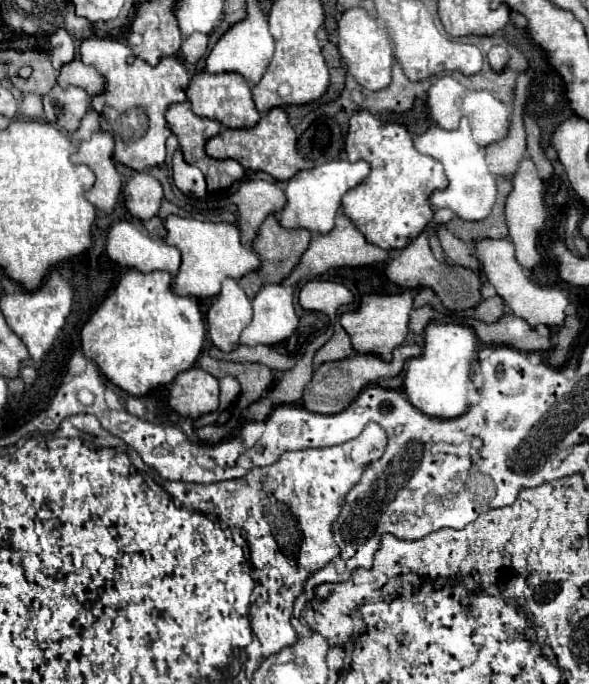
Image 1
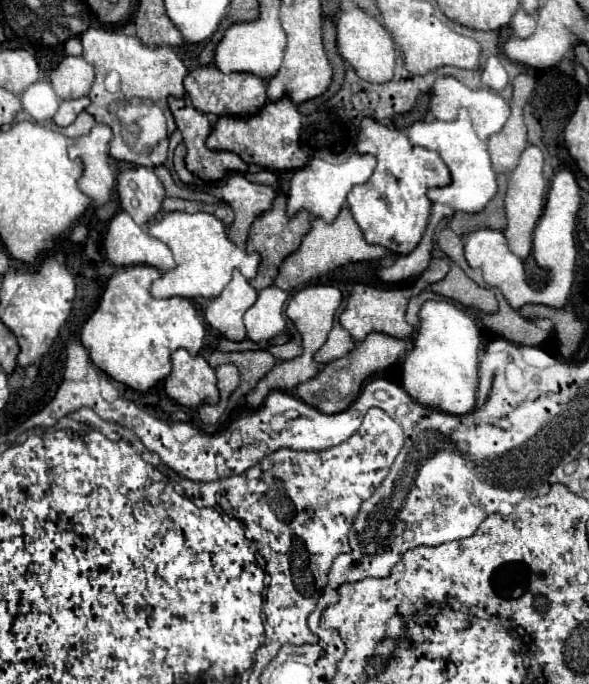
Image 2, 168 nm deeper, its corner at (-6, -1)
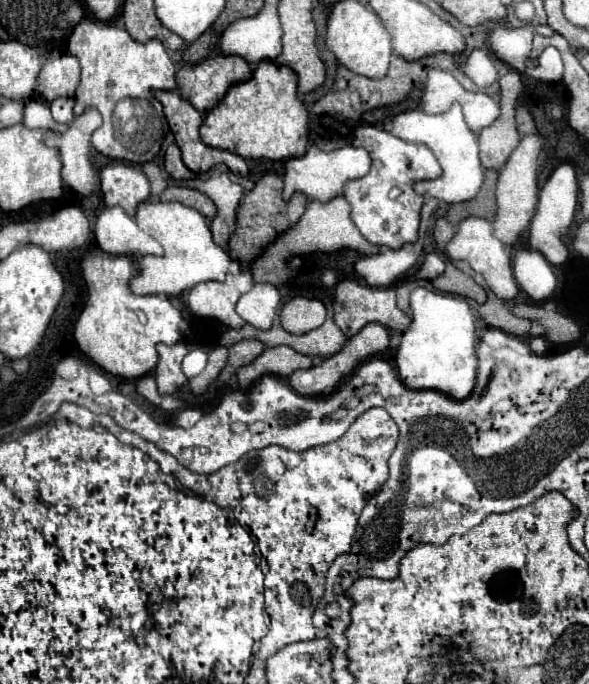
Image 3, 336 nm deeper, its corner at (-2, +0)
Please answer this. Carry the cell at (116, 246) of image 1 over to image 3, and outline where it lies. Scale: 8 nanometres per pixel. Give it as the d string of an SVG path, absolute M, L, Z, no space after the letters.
M120 207L102 209L94 225L96 243L102 251L112 255L162 255L162 247L148 233L144 233L132 217L128 217Z

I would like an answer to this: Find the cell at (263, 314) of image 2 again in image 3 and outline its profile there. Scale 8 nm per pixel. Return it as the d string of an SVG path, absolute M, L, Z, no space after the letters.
M254 283L236 303L236 313L258 329L270 329L280 305L280 293L270 283Z

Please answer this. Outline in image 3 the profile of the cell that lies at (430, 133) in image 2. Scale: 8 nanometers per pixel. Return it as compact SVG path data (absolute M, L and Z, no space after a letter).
M452 105L446 113L438 113L438 115L430 115L430 113L418 111L418 109L404 111L394 117L392 133L396 137L400 137L402 141L428 145L442 167L442 175L438 179L418 181L416 185L412 185L416 193L428 195L428 197L434 197L434 199L440 199L446 203L460 203L460 201L468 201L468 199L476 197L476 193L480 191L480 185L484 181L484 169L482 169L480 157L478 157L478 139L464 123L460 105Z

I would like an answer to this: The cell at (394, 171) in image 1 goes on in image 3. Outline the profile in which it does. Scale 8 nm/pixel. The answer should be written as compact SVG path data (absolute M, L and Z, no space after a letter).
M360 125L354 133L354 145L368 149L372 157L372 167L368 175L364 175L362 179L346 181L344 185L344 197L352 205L354 225L374 245L398 249L404 243L416 241L424 199L412 189L412 185L422 179L440 177L440 163L426 145L406 143L374 125Z

